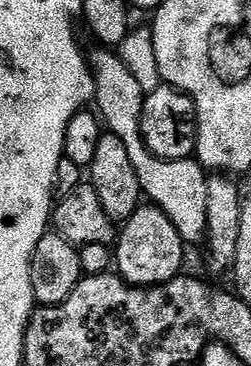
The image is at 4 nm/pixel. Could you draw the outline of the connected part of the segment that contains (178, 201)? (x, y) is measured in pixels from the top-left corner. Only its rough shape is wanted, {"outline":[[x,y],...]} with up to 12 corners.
{"outline":[[111,49],[90,52],[93,103],[143,195],[184,244],[207,233],[208,172],[161,159],[140,127],[145,87]]}

